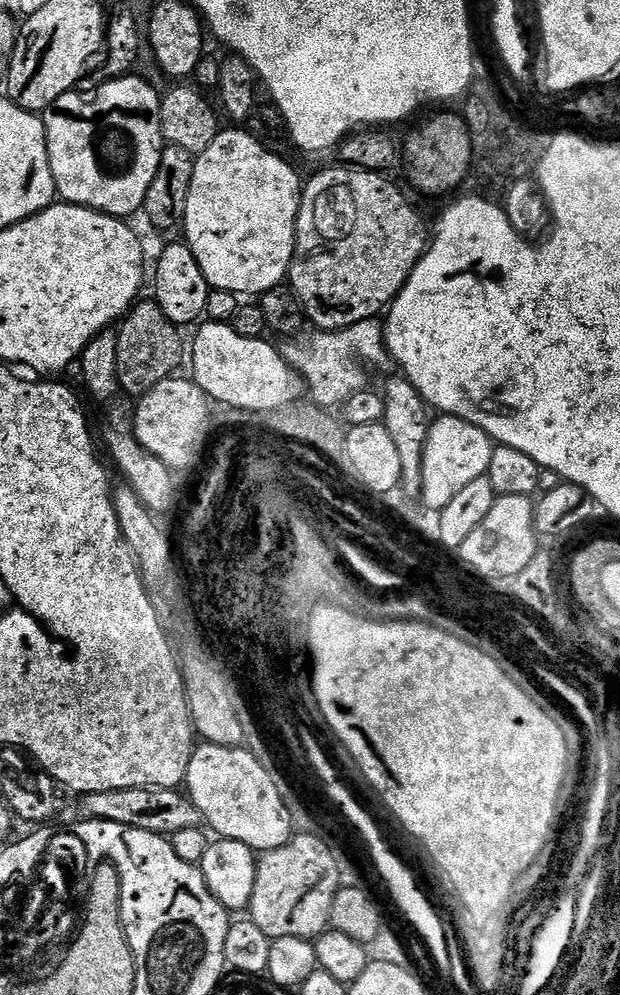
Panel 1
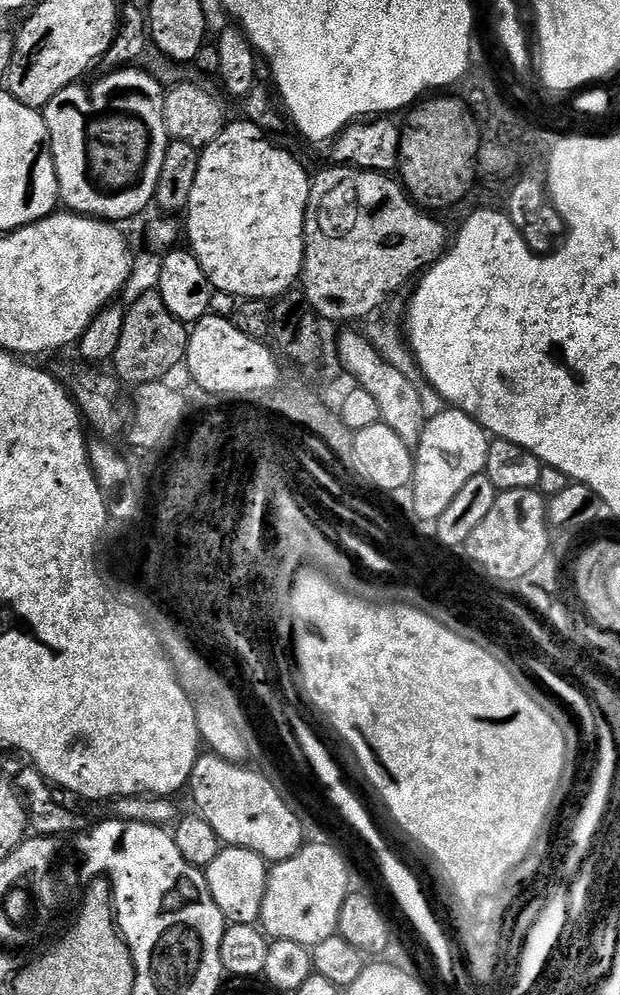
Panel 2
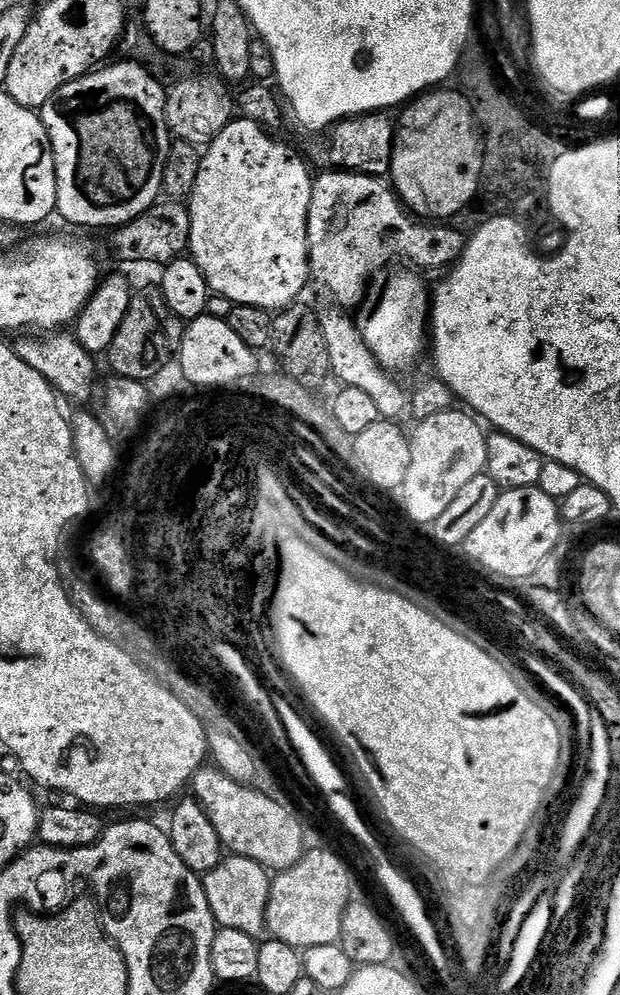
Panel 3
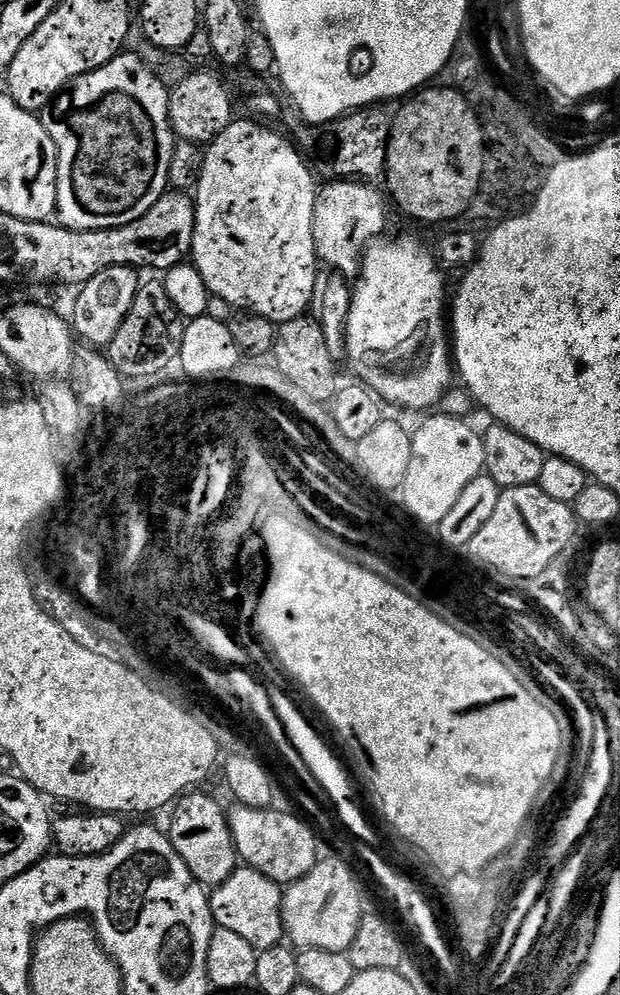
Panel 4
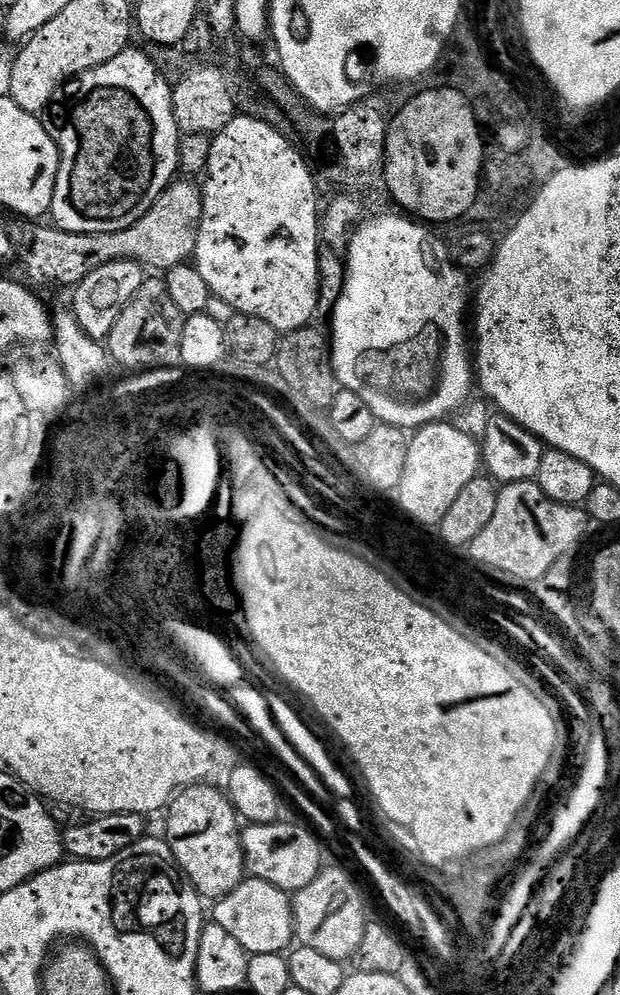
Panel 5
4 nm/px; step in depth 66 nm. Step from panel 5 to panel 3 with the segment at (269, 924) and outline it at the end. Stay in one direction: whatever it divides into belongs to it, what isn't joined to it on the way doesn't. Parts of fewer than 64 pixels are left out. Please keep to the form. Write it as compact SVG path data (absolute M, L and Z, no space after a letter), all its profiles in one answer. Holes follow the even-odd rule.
M225 855L220 861L220 865L214 870L203 873L202 883L206 902L210 902L210 910L214 914L217 925L220 928L229 928L230 930L242 930L242 934L260 938L266 932L266 906L270 898L270 886L272 885L272 876L269 869L264 868L258 862L254 862L245 856Z

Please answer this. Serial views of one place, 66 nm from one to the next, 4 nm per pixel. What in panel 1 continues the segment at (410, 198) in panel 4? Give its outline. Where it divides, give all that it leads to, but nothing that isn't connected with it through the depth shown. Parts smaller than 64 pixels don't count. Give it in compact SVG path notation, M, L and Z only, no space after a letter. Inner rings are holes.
M447 110L437 111L435 114L424 116L425 120L402 140L402 168L408 175L408 180L424 196L434 196L434 198L444 198L444 188L452 192L452 184L464 176L464 168L468 168L468 132L464 132L464 124L460 120L452 120L452 116Z

